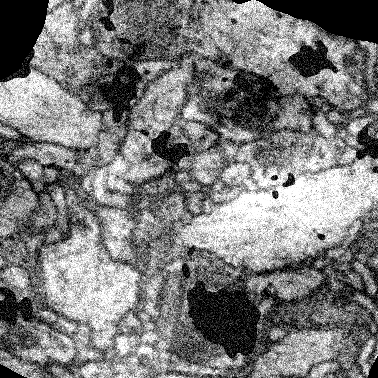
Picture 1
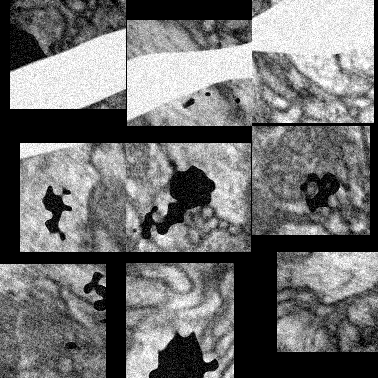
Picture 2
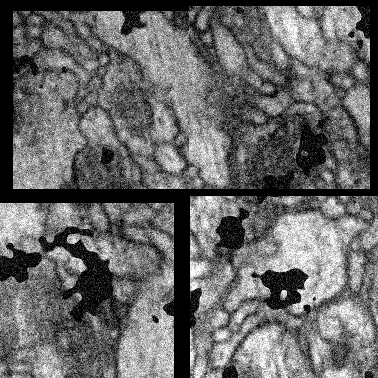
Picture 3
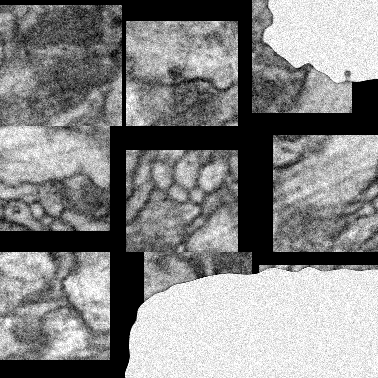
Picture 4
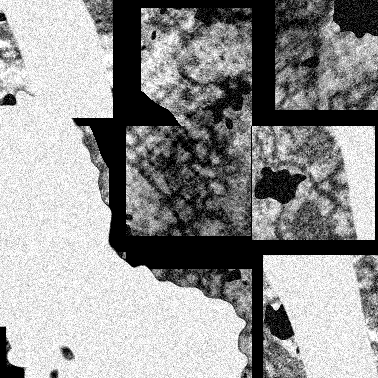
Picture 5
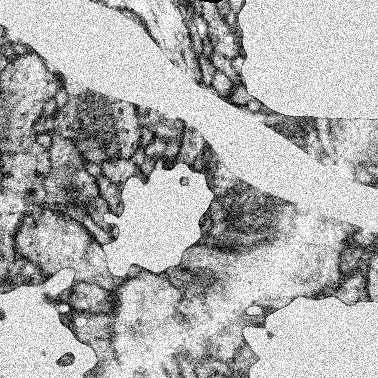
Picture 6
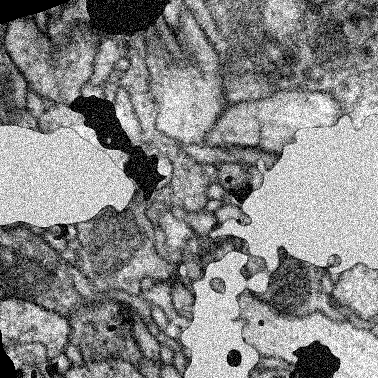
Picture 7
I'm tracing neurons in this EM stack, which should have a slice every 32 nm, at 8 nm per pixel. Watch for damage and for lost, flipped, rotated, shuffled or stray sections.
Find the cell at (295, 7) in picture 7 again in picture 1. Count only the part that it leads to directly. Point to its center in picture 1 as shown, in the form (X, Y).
(62, 25)

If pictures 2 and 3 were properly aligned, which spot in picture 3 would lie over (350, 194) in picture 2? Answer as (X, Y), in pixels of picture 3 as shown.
(339, 181)

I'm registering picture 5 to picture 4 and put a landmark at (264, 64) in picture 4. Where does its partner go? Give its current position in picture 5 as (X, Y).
(280, 146)

